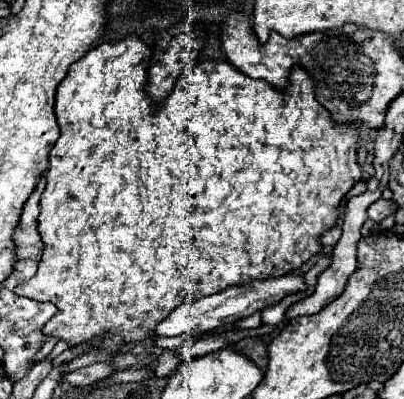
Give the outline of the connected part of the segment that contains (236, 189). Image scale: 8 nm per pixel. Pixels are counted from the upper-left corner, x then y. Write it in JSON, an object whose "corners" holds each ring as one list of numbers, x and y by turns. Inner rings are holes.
{"corners":[[128,34,122,40,102,42,70,66,66,78,56,90,54,112,60,126,60,138,50,150,50,170,46,172,48,184,40,200,38,218,38,228,42,232,46,248,38,264,38,272,30,280,18,284,16,294,56,304,58,314,48,320,44,332,48,336,56,336,60,340,70,342,70,346,88,342,92,336,110,332,114,336,106,338,98,348,116,352,116,346,122,346,124,342,142,340,144,336,154,334,156,324,162,322,186,298,204,298,226,290,232,284,276,278,300,268,306,260,320,252,322,246,318,242,318,236,336,224,342,198,362,176,362,170,356,160,358,124,344,124,332,120,332,114,316,100,316,82,308,76,304,68,294,66,288,76,286,90,276,90,272,84,254,80,224,60,204,60,202,64,196,64,190,70,182,72,174,84,174,90,160,104,154,104,152,96,146,94,146,74,150,58,152,48,144,44,136,34]]}

